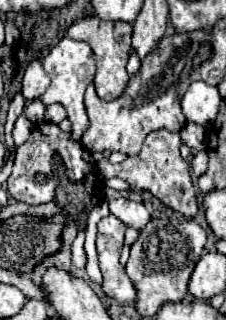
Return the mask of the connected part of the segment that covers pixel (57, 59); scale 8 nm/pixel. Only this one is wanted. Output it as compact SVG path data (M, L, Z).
M70 37L60 39L60 43L48 53L48 57L44 57L42 61L44 71L48 73L51 79L50 89L42 95L42 103L45 106L52 105L52 103L62 103L64 109L68 111L68 119L72 123L72 137L80 139L82 133L86 131L88 125L88 117L86 117L86 107L84 107L84 91L86 87L92 83L94 73L96 73L96 65L94 65L94 55L88 43L84 41L74 41Z

